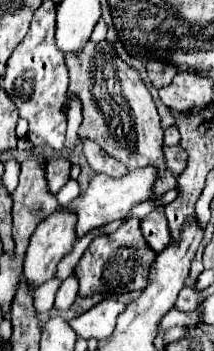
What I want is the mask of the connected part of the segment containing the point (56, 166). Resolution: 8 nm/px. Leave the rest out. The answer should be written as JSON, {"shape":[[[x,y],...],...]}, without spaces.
{"shape":[[[53,157],[45,165],[47,171],[47,183],[49,191],[55,195],[67,181],[69,181],[69,171],[71,171],[71,161],[67,157]]]}

